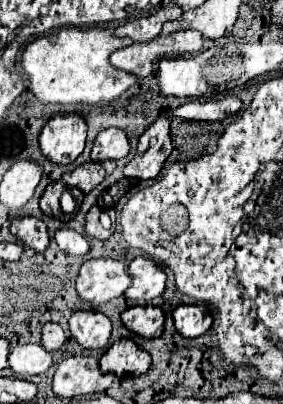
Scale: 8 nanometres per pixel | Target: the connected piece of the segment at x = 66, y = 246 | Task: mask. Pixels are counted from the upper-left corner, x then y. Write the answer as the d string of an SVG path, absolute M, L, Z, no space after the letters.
M60 229L60 231L56 231L54 237L56 237L58 247L64 253L68 253L68 255L80 255L80 257L84 257L90 251L90 245L88 245L86 237L80 235L80 233L76 233L76 231L72 231L72 229Z

